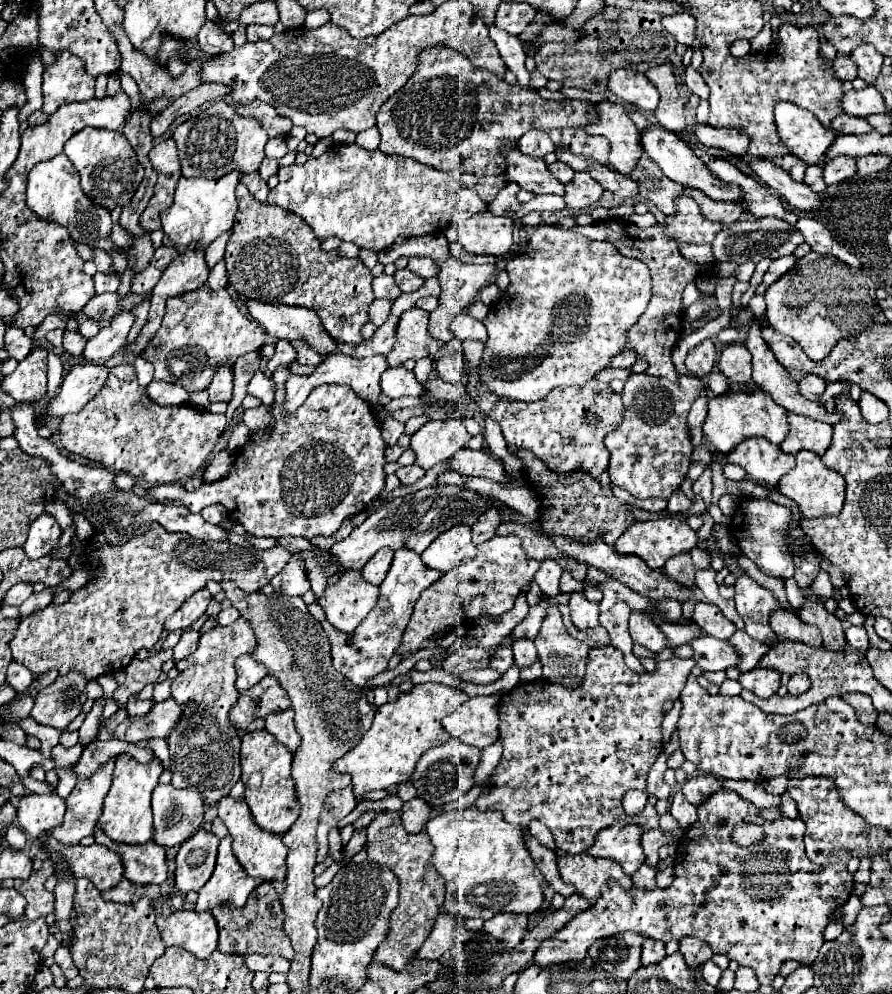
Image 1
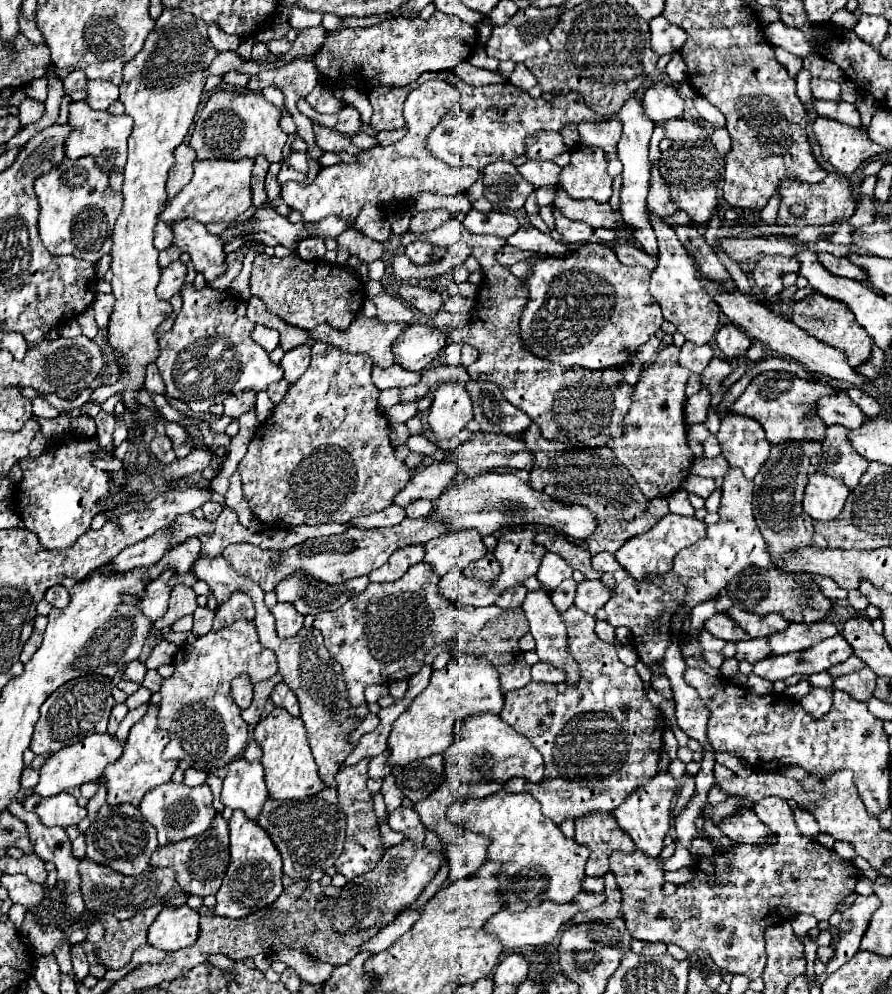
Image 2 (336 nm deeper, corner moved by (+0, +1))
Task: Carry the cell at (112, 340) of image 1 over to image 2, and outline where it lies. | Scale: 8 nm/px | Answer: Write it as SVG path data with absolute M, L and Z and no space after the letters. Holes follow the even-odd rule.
M174 261L172 265L164 267L160 271L160 283L156 287L156 295L158 299L170 301L184 285L184 275L186 275L186 267L182 261Z

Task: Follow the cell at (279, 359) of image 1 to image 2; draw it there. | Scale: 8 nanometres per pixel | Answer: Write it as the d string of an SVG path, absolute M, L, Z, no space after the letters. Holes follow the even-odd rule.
M302 345L298 349L290 349L282 361L280 361L280 367L284 369L284 379L290 383L290 381L296 381L310 365L310 347Z

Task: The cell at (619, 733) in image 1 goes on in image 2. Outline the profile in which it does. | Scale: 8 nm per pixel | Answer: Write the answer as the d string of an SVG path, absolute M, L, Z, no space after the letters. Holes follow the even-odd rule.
M576 607L562 613L568 629L568 649L582 667L582 679L576 685L526 685L512 693L506 693L500 717L512 725L520 735L528 737L530 743L542 753L546 761L546 783L528 785L520 777L504 781L500 793L520 793L525 790L542 803L542 813L556 825L566 819L578 819L592 811L610 813L638 787L650 783L658 773L658 761L662 755L662 733L664 725L660 711L644 697L642 679L634 667L626 667L612 645L604 643L596 631L596 617L588 617Z

